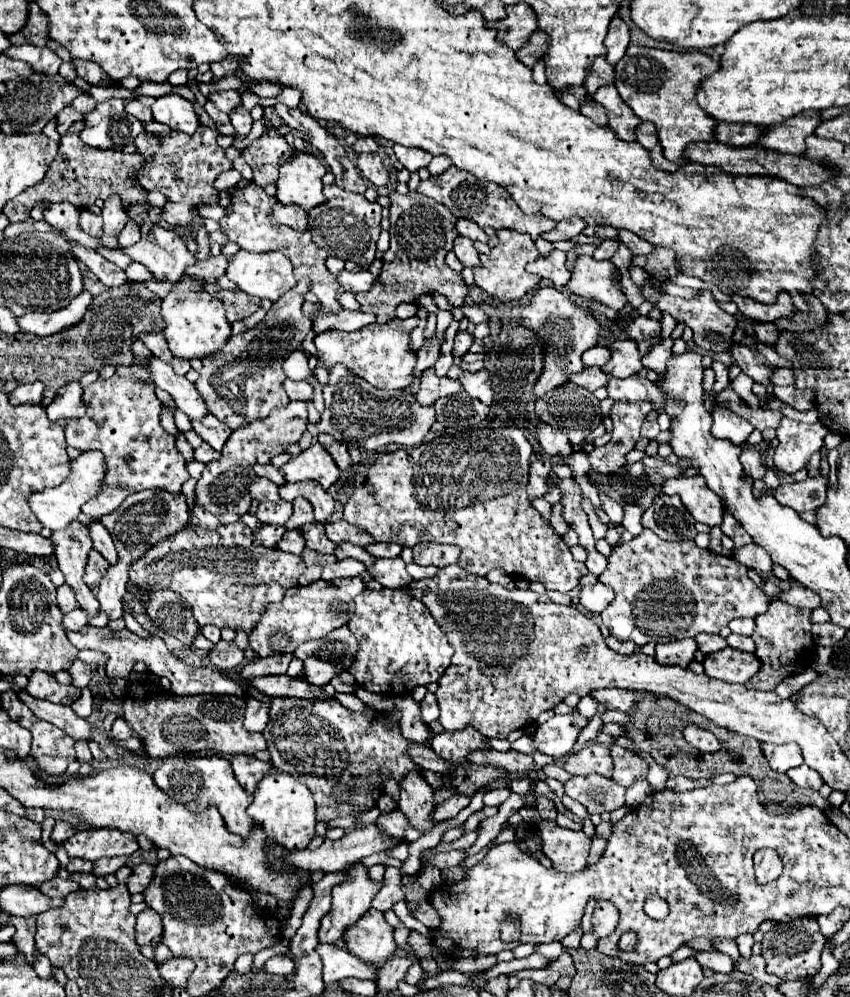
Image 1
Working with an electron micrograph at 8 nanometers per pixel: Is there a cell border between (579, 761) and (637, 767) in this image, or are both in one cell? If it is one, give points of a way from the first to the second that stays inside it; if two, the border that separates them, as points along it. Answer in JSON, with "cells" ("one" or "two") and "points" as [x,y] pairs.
{"cells":"two","points":[[610,744],[611,757],[613,760],[613,774],[611,778]]}

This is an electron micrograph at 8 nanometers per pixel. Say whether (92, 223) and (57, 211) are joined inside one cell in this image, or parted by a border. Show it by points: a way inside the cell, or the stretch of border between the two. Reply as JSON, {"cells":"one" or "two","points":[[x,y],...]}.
{"cells":"two","points":[[79,209],[79,227],[84,232],[87,232],[90,236],[96,237],[100,240]]}

